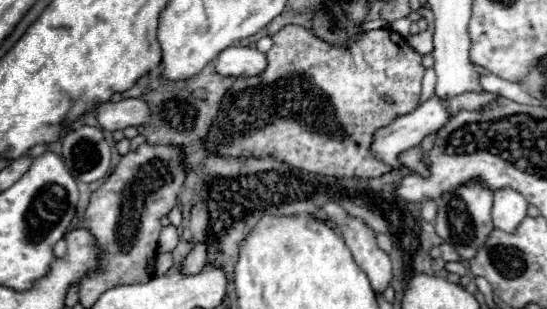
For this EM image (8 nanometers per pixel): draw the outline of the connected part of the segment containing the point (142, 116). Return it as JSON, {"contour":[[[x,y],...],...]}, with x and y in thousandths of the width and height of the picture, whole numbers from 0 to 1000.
{"contour":[[[223,320],[219,333],[183,333],[176,346],[176,379],[194,424],[230,417],[230,411],[256,411],[274,392],[274,353],[263,320]]]}

